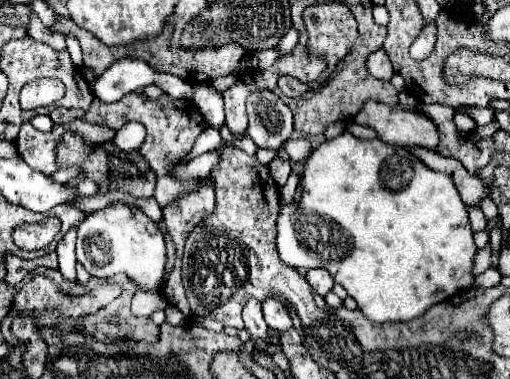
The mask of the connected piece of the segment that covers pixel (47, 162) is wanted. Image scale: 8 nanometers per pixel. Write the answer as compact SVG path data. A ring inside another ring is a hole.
M24 123L16 139L16 149L20 157L36 171L52 175L58 171L56 147L66 133L64 127L56 125L50 133L42 133L30 123Z

